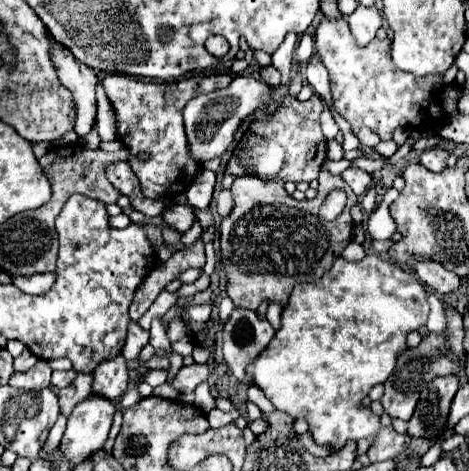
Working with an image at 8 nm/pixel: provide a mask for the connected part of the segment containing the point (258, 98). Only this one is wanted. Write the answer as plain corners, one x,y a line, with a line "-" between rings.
250,74
235,76
231,84
223,90
195,96
183,108
185,134
187,134
187,142
189,142
189,158
197,160
197,164
203,164
211,158
221,156
227,150
227,146
231,144
239,122
247,116
253,116
261,108
265,108
265,104
269,104
269,102
271,102
269,86
265,82
257,82

